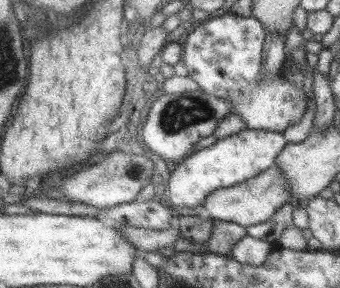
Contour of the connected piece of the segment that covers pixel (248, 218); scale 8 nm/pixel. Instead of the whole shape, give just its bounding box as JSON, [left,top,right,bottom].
[200,165,291,228]

